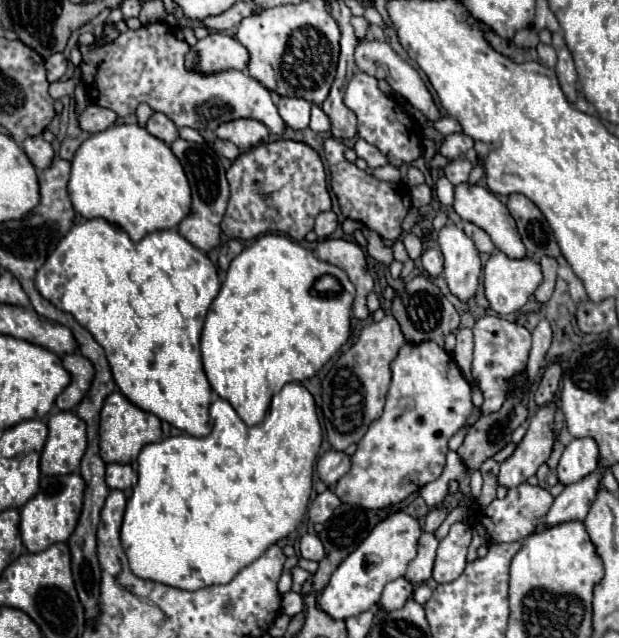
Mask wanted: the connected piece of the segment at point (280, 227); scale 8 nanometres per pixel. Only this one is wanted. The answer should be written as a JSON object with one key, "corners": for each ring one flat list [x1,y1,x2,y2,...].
{"corners":[[280,140,258,144,232,162,226,178,230,184,230,200,222,220,222,232,228,238,252,240,266,232,284,232,300,242,314,228,316,216,332,208,320,156,302,142]]}

